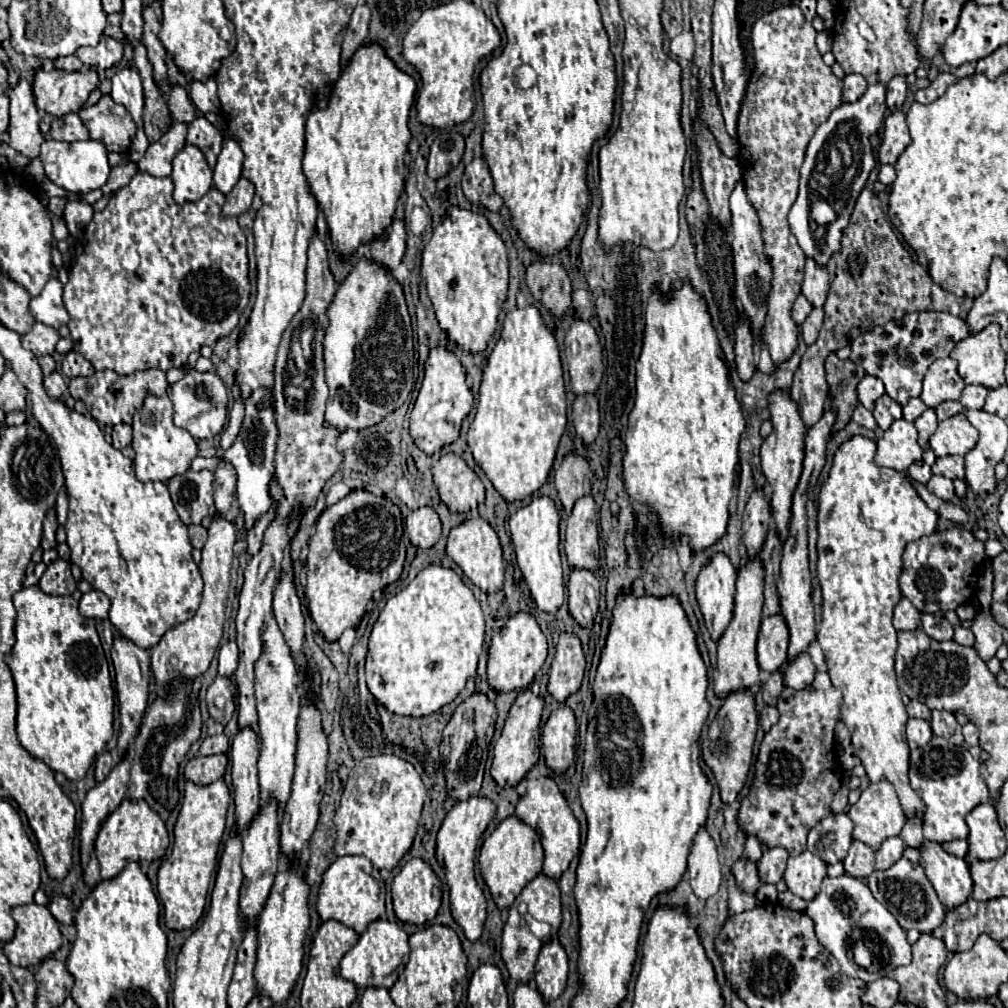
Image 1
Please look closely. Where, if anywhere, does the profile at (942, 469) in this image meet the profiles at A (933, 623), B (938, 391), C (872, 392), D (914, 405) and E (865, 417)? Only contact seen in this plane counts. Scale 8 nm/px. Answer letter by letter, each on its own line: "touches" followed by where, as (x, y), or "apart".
A: apart
B: apart
C: apart
D: apart
E: apart

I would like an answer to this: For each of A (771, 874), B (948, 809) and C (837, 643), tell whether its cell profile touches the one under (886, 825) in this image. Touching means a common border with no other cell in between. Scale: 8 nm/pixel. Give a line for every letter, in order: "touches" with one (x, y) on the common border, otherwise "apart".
A: apart
B: apart
C: touches (895, 792)

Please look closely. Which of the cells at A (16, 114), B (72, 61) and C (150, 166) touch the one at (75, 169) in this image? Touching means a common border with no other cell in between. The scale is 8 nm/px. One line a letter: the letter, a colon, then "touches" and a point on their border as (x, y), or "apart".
A: touches (41, 145)
B: apart
C: apart

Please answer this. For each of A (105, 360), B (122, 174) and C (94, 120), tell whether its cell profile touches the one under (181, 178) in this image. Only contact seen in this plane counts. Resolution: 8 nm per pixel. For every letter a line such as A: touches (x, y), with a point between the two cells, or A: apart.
A: touches (184, 202)
B: apart
C: apart

